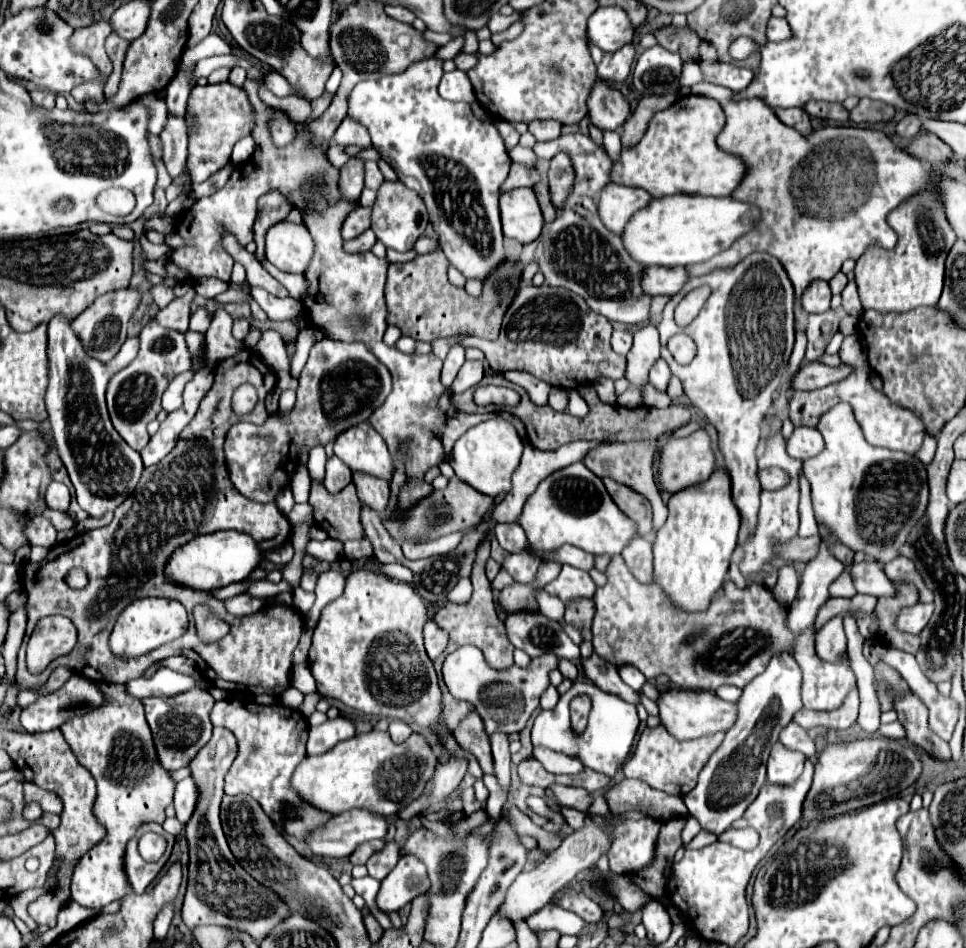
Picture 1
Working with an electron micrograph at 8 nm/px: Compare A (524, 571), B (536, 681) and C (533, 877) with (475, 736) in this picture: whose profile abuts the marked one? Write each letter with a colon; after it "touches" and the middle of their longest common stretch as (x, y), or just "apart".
A: apart
B: touches (482, 723)
C: apart

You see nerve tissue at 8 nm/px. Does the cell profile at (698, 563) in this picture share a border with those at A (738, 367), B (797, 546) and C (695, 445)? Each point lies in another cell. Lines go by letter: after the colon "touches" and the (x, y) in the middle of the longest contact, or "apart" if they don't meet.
A: touches (731, 494)
B: apart
C: touches (696, 484)

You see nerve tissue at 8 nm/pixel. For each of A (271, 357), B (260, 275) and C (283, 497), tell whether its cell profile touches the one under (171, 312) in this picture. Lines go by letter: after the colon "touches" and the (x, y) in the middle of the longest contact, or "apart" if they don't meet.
A: apart
B: apart
C: apart

